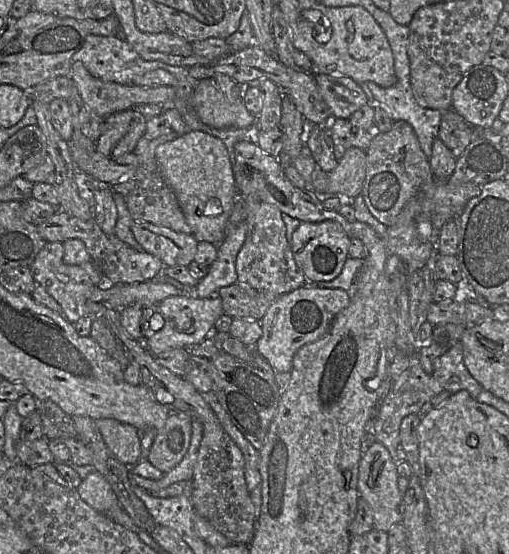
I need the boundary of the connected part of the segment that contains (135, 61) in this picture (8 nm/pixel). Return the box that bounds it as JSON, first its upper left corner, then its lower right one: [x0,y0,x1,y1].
[72,35,180,85]

